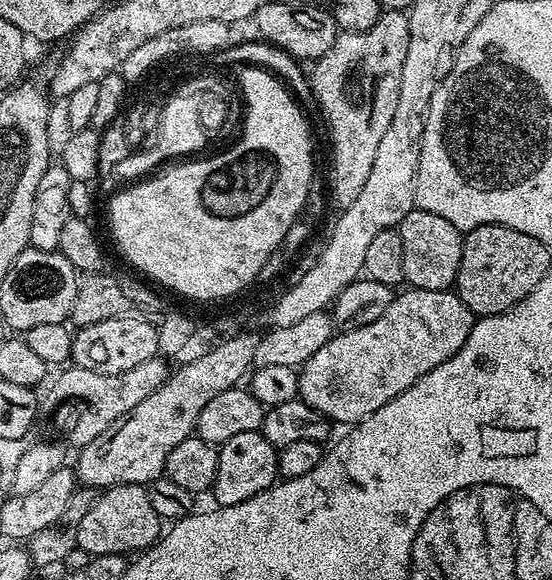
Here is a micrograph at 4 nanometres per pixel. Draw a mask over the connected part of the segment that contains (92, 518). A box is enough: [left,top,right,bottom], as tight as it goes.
[76,483,164,555]

